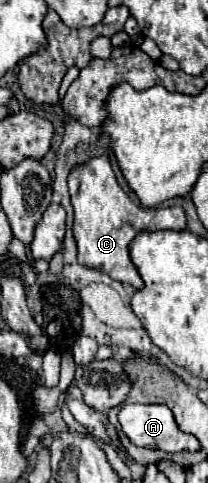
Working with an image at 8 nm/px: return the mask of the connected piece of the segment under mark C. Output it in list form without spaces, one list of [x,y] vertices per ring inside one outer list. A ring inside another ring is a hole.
[[[108,156],[92,158],[72,170],[68,178],[72,206],[74,206],[74,238],[78,244],[78,262],[86,268],[100,270],[112,280],[118,280],[136,290],[142,288],[142,278],[130,260],[130,242],[140,232],[156,230],[184,230],[186,216],[182,206],[172,208],[142,208],[134,204],[118,186]]]

